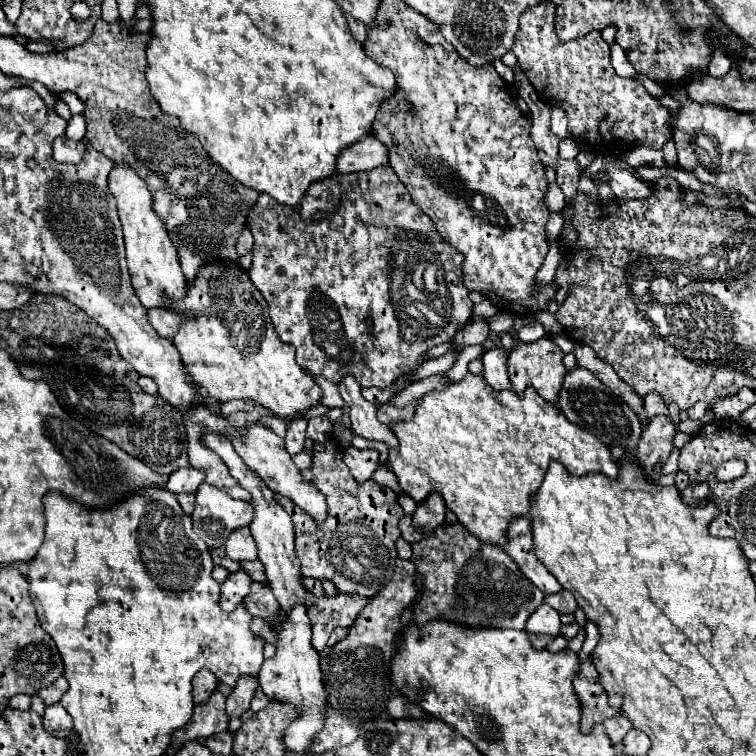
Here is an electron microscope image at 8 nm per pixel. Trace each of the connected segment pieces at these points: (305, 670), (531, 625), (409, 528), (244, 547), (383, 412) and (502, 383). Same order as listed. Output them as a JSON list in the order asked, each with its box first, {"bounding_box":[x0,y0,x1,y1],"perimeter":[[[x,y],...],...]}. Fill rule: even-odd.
[{"bounding_box":[258,604,326,754],"perimeter":[[[296,604],[288,616],[284,612],[278,614],[278,620],[268,622],[268,628],[278,634],[276,654],[270,660],[264,660],[262,670],[258,674],[258,682],[262,692],[276,702],[292,704],[298,710],[298,718],[284,730],[284,744],[294,754],[308,754],[306,750],[312,746],[316,734],[324,730],[326,724],[326,694],[322,688],[322,674],[320,674],[320,656],[310,644],[312,628],[306,616],[304,604]]]},{"bounding_box":[526,604,560,634],"perimeter":[[[540,604],[540,608],[536,608],[536,612],[528,618],[526,630],[532,634],[560,634],[558,612],[548,604]]]},{"bounding_box":[400,516,424,542],"perimeter":[[[404,516],[400,520],[400,530],[402,530],[402,538],[406,538],[408,542],[420,542],[424,538],[424,530],[416,528],[412,524],[412,518],[410,516]]]},{"bounding_box":[226,526,256,562],"perimeter":[[[248,526],[238,528],[236,532],[232,532],[232,536],[228,536],[226,540],[226,556],[240,562],[240,560],[256,560],[256,546],[254,546],[254,538],[248,530]]]},{"bounding_box":[378,404,414,426],"perimeter":[[[384,404],[384,406],[378,408],[378,420],[380,420],[382,424],[390,426],[390,424],[394,424],[394,422],[398,422],[398,420],[410,420],[412,410],[414,410],[414,404],[412,404],[412,406],[406,406],[406,408],[392,408],[392,406]]]},{"bounding_box":[482,348,510,390],"perimeter":[[[490,348],[482,356],[484,378],[494,390],[510,388],[510,380],[506,372],[506,358],[508,358],[508,352],[504,348]]]}]

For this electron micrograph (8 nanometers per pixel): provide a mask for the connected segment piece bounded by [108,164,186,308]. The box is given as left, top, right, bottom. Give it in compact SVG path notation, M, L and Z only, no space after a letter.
M114 164L112 172L108 174L108 188L118 202L126 242L126 260L134 290L144 308L166 308L166 296L172 300L180 300L186 294L186 278L180 270L176 246L172 244L172 240L168 240L168 232L164 232L164 222L152 210L152 194L148 192L144 180L140 180L140 176L136 176L136 172L132 172L132 168L124 164Z

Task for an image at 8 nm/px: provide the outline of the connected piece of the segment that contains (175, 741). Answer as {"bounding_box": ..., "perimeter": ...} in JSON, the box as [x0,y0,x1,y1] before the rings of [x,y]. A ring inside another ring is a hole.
{"bounding_box":[172,690,228,748],"perimeter":[[[218,690],[212,692],[212,696],[206,704],[196,704],[190,722],[172,736],[172,746],[182,748],[182,744],[186,740],[196,740],[202,736],[208,738],[212,734],[226,730],[228,718],[224,712],[224,704],[226,704],[226,696]]]}

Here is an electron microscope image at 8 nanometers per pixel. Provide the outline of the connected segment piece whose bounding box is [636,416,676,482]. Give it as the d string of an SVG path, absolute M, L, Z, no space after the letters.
M654 416L644 426L642 438L638 442L638 462L648 472L650 480L658 480L658 474L654 472L654 466L658 462L666 462L672 450L672 438L676 434L676 428L670 420L670 416Z

